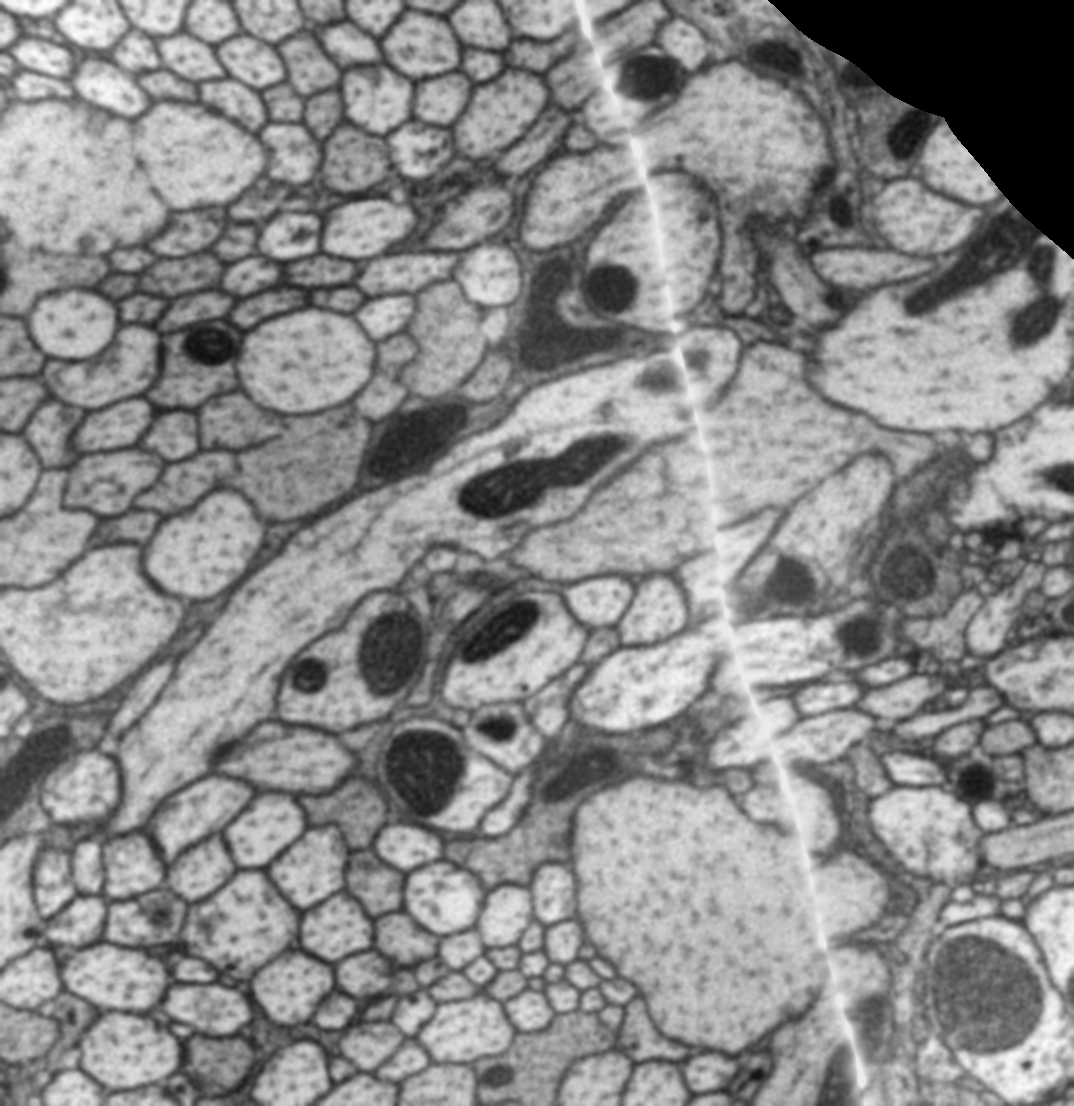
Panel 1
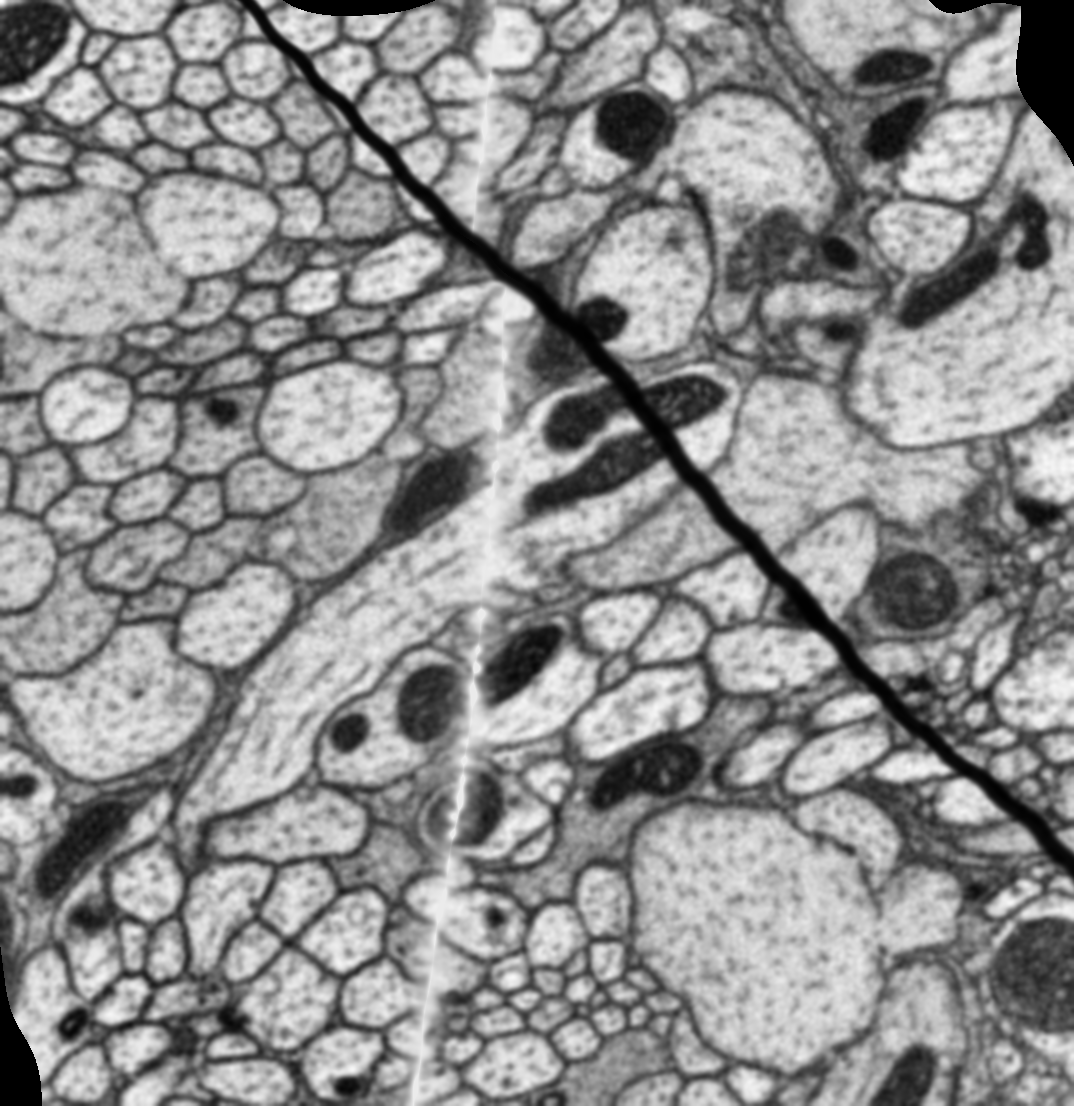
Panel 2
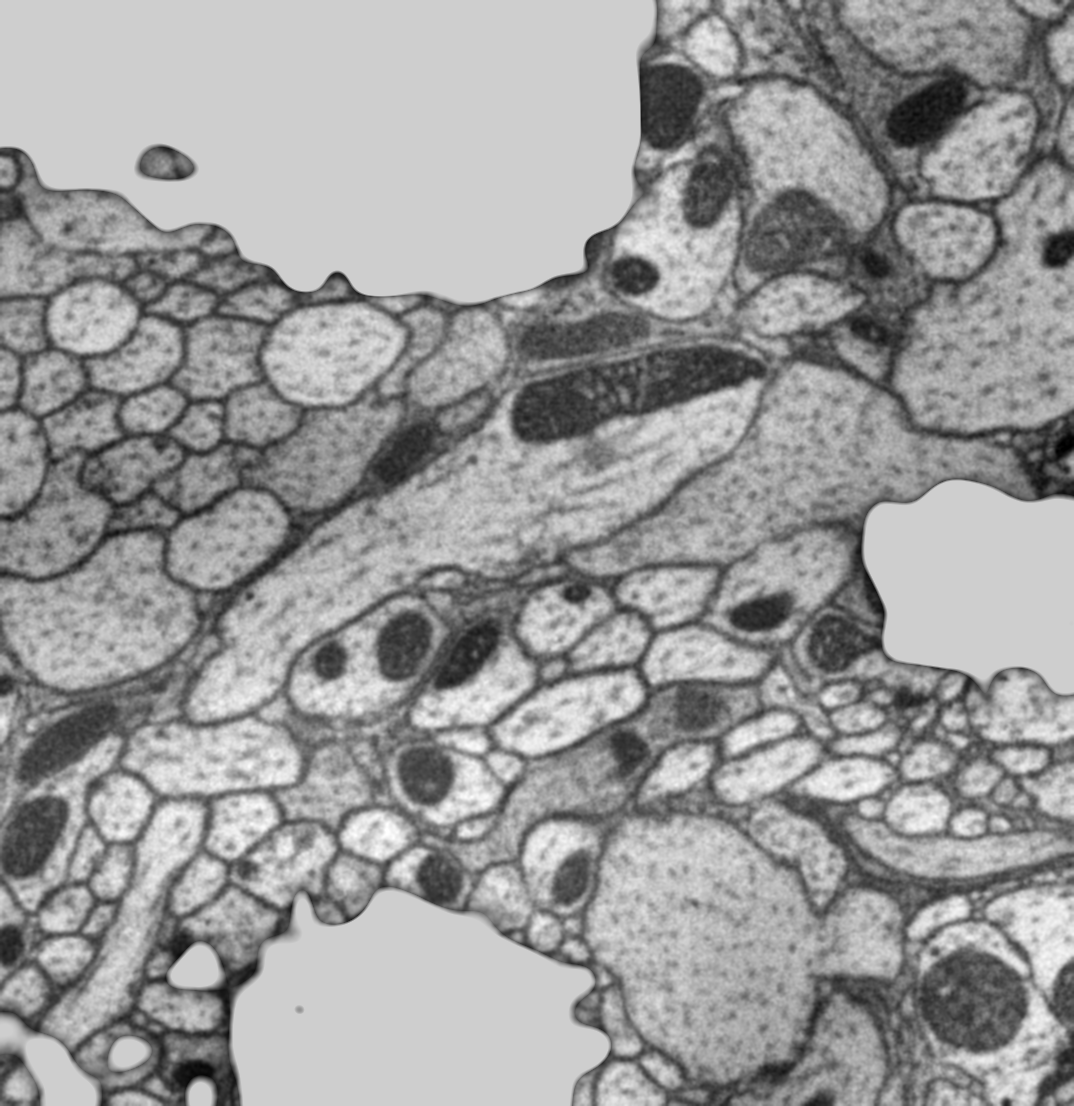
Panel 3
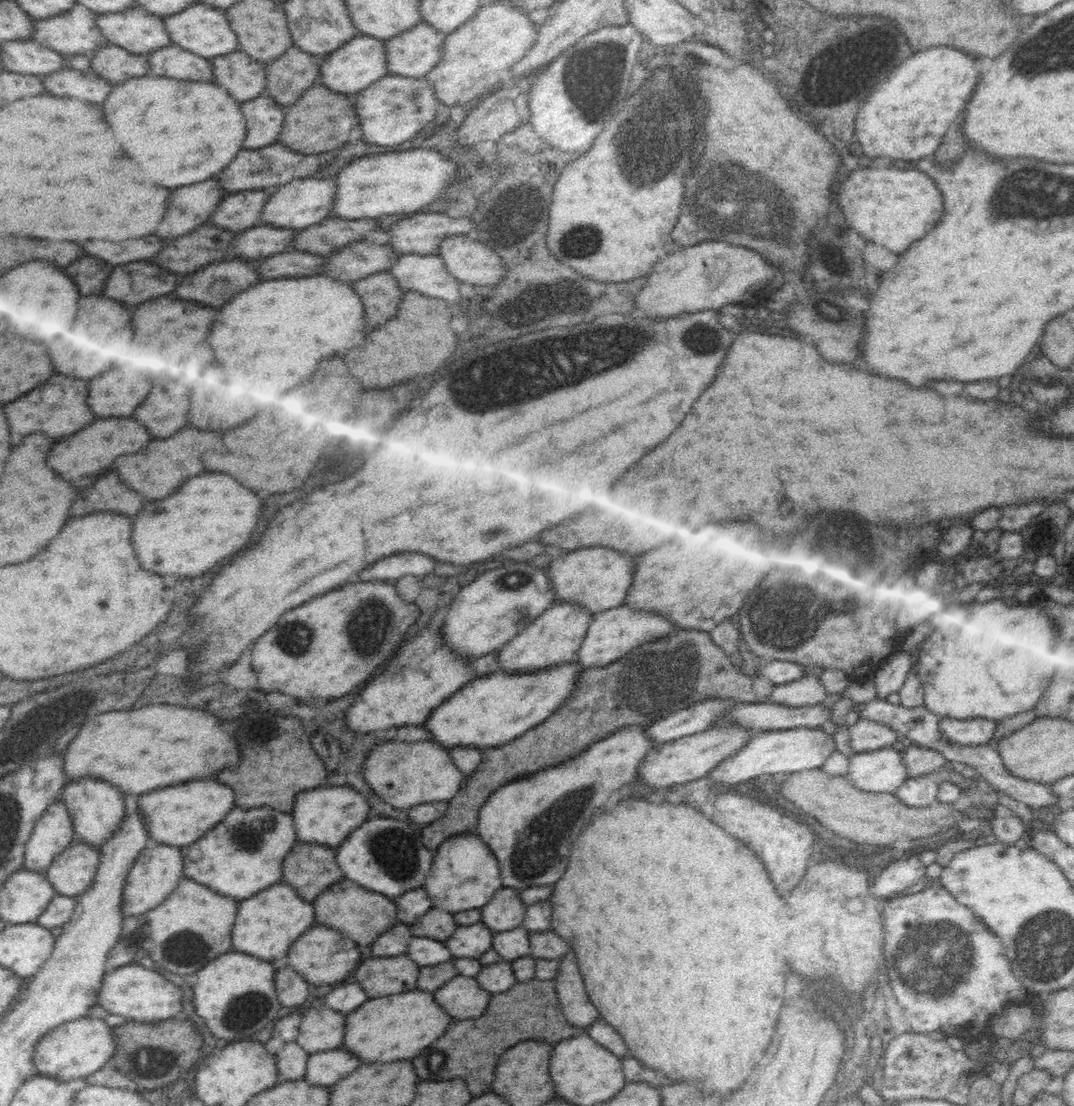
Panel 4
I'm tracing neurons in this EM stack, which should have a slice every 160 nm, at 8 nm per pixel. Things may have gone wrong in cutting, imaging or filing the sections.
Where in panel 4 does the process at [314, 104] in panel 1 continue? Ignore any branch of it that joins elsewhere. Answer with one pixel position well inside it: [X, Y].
[287, 78]

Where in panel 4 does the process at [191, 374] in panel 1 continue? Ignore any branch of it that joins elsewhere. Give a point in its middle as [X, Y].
[170, 338]

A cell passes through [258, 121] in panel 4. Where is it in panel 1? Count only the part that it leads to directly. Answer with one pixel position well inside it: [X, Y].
[296, 156]

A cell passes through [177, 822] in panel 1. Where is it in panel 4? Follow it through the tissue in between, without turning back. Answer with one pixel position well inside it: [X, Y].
[64, 990]

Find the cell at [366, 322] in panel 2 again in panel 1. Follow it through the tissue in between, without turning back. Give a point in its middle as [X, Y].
[323, 271]

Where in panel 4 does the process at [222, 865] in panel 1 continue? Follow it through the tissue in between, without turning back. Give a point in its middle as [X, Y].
[158, 870]

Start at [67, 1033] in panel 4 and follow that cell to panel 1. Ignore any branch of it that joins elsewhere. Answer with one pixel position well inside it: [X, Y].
[123, 1052]

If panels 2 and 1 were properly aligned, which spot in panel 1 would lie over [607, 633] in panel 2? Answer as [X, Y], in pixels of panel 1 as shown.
[572, 623]

